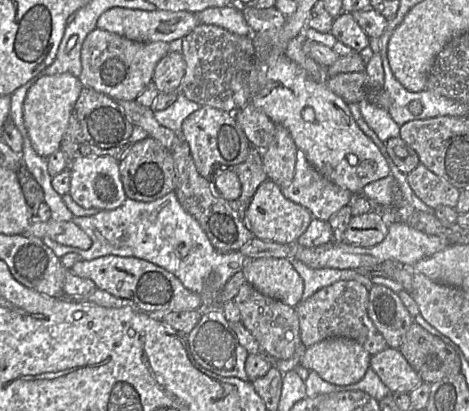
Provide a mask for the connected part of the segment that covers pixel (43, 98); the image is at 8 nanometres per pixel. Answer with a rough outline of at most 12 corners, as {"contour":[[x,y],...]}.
{"contour":[[70,73],[41,77],[23,118],[35,152],[60,149],[83,89]]}

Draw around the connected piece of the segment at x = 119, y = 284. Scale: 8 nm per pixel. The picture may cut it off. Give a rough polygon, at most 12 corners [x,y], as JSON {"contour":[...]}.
{"contour":[[135,257],[81,260],[70,271],[159,320],[199,310],[200,295]]}

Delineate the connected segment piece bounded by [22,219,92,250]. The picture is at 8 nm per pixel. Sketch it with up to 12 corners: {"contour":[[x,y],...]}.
{"contour":[[33,219],[22,235],[49,237],[87,250],[88,235],[71,221]]}

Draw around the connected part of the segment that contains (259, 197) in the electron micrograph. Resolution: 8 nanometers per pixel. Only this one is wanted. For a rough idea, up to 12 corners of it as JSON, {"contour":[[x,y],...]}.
{"contour":[[271,180],[245,215],[255,238],[296,242],[313,219]]}

